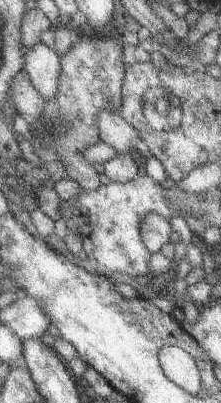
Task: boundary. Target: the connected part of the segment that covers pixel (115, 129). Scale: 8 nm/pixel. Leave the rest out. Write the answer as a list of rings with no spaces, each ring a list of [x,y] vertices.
[[[102,111],[98,115],[98,126],[102,133],[102,141],[114,147],[118,153],[133,155],[137,152],[134,139],[140,137],[140,131],[134,127],[122,114],[113,111]]]

